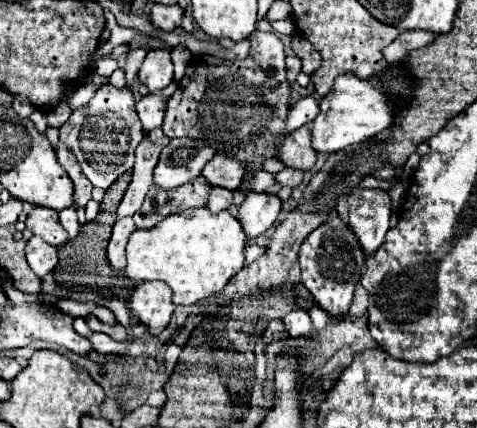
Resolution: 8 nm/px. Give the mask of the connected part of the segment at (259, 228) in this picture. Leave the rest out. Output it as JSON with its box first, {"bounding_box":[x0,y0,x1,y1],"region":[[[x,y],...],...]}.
{"bounding_box":[238,193,282,239],"region":[[[250,193],[246,195],[238,219],[248,235],[248,239],[258,237],[264,233],[272,223],[278,219],[278,213],[282,209],[282,201],[278,195],[268,195],[268,193]]]}

